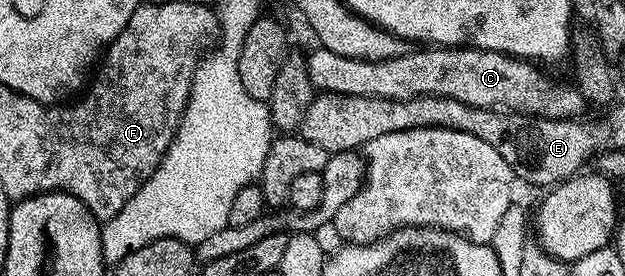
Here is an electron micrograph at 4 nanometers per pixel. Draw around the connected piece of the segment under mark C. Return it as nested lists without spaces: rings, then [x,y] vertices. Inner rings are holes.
[[[316,47],[316,50],[313,51],[312,54],[307,54],[306,60],[308,63],[308,74],[310,75],[310,79],[312,80],[312,85],[316,91],[320,93],[336,93],[339,97],[377,97],[378,99],[386,99],[387,101],[412,101],[415,97],[445,97],[446,99],[454,99],[457,100],[458,103],[466,103],[470,107],[482,107],[483,109],[495,109],[497,111],[511,111],[513,113],[522,113],[525,115],[535,115],[540,119],[576,119],[581,116],[580,113],[586,109],[586,104],[583,99],[583,95],[579,93],[577,86],[575,84],[569,83],[569,85],[559,85],[556,81],[551,81],[550,78],[547,77],[546,74],[543,73],[543,68],[537,67],[533,62],[525,61],[519,57],[507,57],[505,53],[495,53],[494,51],[490,51],[489,49],[470,49],[467,47],[420,47],[417,53],[411,53],[411,51],[405,51],[400,54],[399,57],[391,57],[390,59],[386,59],[385,61],[363,61],[362,59],[350,59],[346,55],[334,55],[334,51],[330,51],[329,49],[323,47]]]

